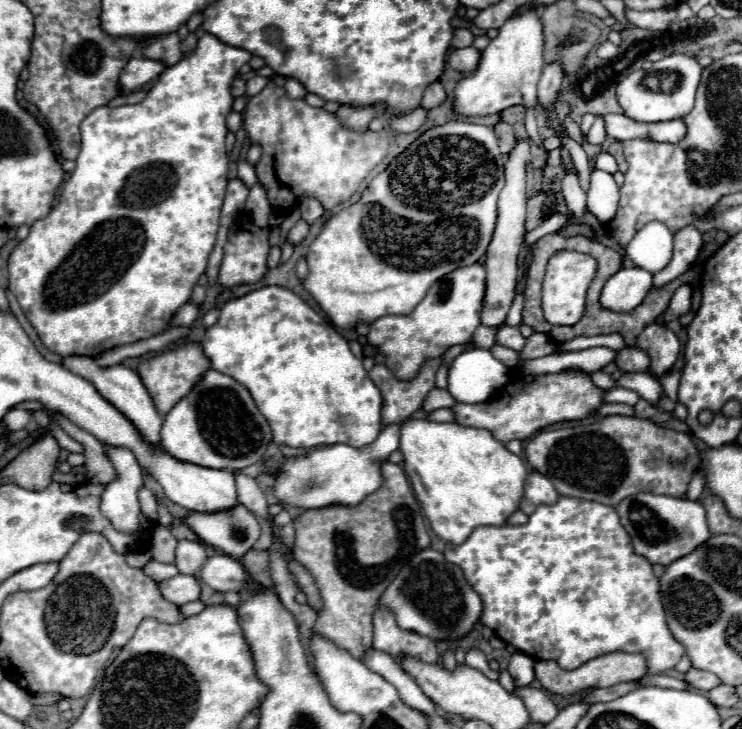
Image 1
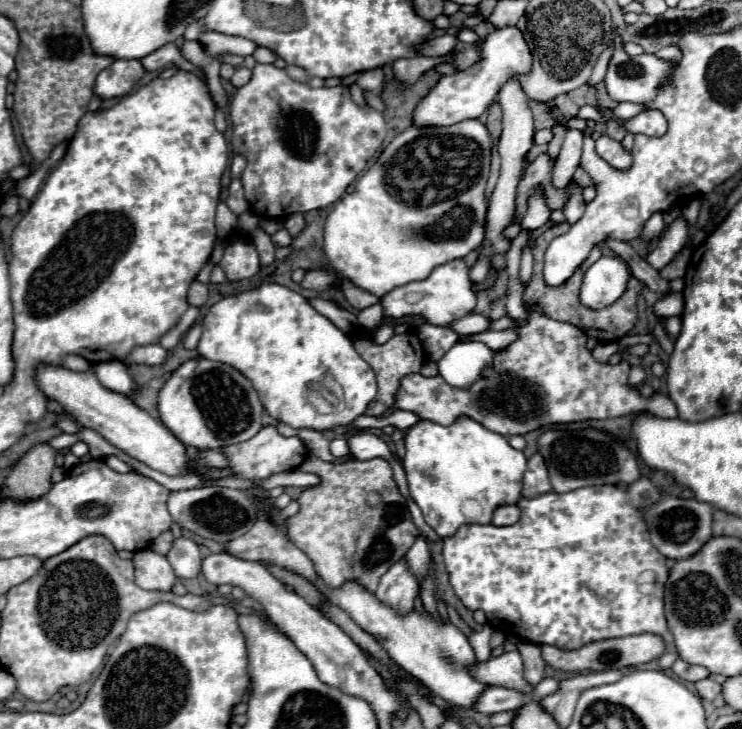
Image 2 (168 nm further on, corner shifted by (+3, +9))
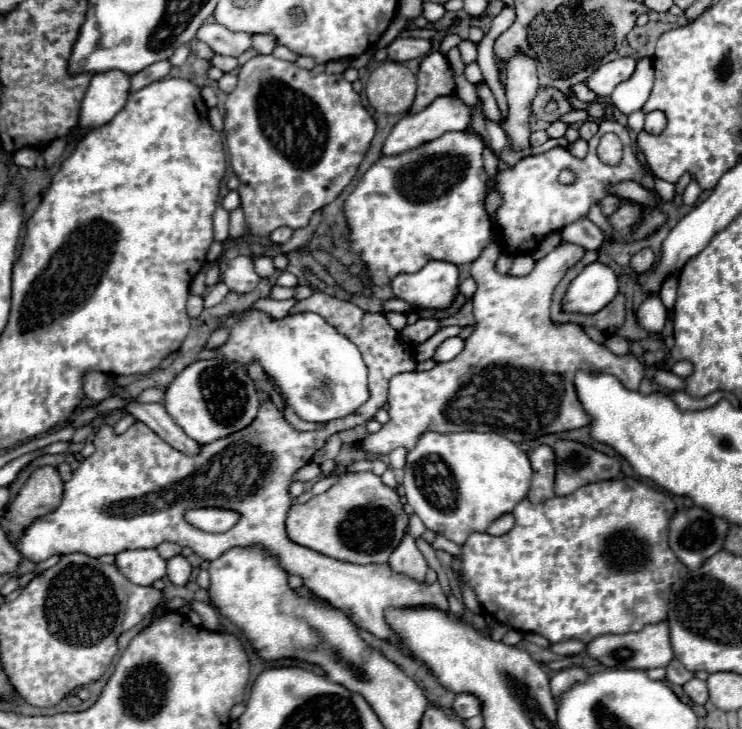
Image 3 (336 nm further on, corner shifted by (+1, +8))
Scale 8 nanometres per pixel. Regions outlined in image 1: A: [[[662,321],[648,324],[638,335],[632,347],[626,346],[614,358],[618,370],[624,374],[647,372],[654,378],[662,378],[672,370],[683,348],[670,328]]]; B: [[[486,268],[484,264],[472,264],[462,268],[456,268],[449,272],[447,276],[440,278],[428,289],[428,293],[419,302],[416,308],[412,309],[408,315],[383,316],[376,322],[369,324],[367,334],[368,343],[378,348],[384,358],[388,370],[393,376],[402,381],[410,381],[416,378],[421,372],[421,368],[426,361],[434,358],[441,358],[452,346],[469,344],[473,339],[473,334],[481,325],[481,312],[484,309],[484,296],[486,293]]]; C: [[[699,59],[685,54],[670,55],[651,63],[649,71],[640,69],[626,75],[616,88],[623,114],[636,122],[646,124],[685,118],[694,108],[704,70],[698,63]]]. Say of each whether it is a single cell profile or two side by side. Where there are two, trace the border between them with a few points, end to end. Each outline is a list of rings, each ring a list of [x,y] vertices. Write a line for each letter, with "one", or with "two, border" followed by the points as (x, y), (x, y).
A: two, border (633, 346), (635, 345), (647, 353), (649, 357), (647, 371)
B: one
C: one

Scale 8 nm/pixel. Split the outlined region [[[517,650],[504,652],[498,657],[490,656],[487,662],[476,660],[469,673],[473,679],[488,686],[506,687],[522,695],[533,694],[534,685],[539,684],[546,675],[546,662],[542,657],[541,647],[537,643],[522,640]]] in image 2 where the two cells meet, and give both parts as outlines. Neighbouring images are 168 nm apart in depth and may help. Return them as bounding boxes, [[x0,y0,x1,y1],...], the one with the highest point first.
[[518,640,547,686],[469,649,534,695]]

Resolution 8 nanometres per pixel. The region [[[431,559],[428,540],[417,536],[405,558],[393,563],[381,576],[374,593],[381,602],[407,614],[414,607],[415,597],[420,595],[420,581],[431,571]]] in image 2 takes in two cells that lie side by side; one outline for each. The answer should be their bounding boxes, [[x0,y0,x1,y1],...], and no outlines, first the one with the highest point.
[[405,536,432,580],[374,558,420,614]]

